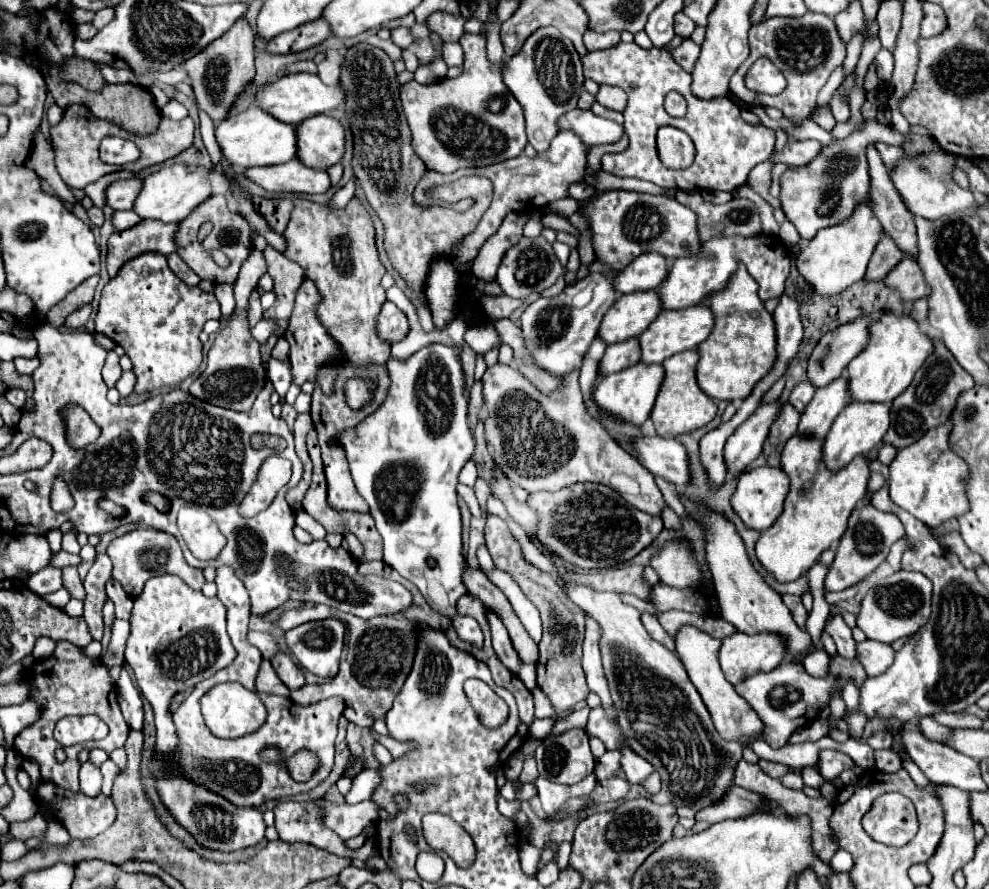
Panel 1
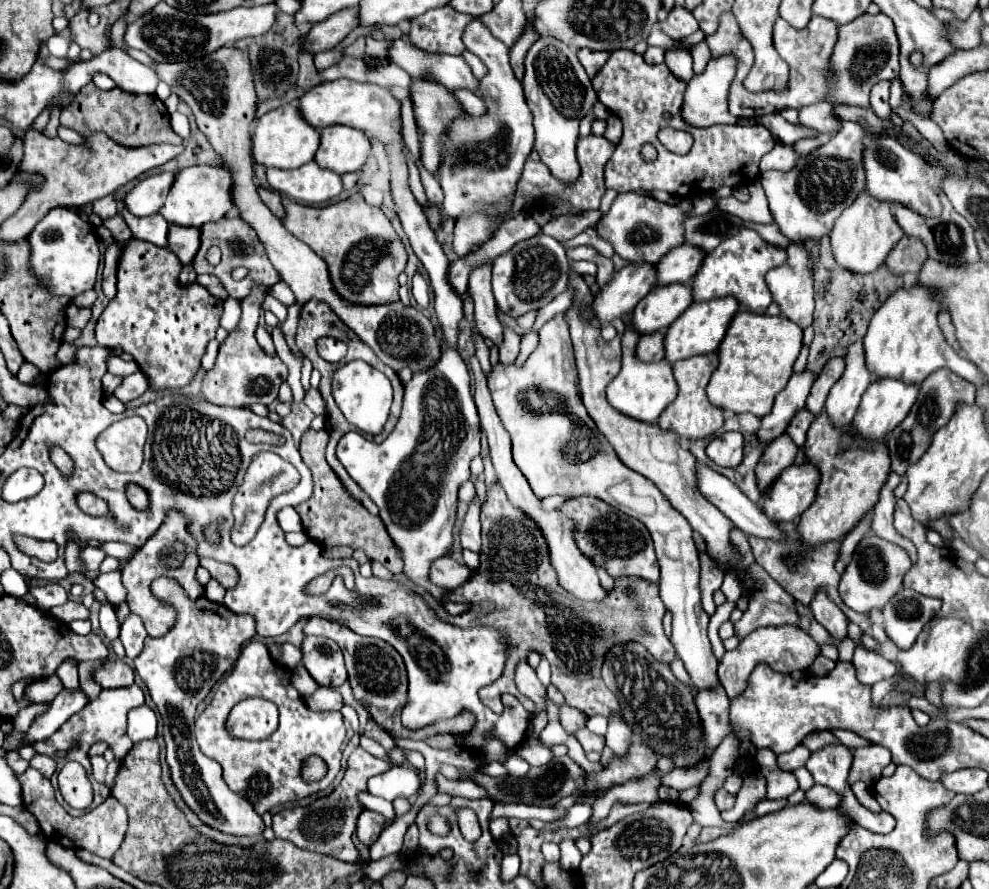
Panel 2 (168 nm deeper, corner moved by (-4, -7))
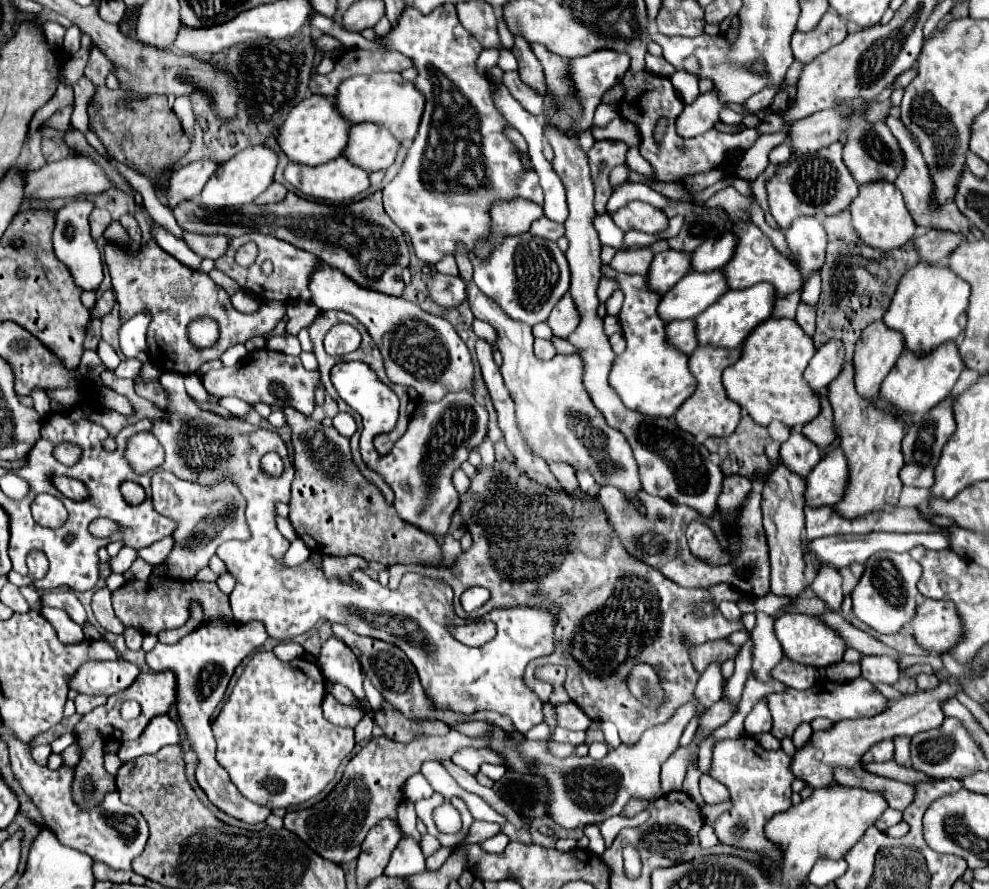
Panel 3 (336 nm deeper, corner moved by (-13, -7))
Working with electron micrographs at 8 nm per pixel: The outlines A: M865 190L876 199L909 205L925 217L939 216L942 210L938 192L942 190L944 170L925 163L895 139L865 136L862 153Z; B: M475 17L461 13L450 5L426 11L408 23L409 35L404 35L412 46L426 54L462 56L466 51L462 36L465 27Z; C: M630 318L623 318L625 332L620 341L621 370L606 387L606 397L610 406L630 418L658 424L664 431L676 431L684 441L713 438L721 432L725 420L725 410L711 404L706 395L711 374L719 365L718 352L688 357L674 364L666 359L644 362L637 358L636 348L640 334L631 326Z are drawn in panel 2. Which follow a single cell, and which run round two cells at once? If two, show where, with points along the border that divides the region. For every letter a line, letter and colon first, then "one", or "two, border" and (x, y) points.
A: one
B: one
C: two, border (672, 364), (671, 369), (678, 391), (676, 396), (658, 416), (658, 423)

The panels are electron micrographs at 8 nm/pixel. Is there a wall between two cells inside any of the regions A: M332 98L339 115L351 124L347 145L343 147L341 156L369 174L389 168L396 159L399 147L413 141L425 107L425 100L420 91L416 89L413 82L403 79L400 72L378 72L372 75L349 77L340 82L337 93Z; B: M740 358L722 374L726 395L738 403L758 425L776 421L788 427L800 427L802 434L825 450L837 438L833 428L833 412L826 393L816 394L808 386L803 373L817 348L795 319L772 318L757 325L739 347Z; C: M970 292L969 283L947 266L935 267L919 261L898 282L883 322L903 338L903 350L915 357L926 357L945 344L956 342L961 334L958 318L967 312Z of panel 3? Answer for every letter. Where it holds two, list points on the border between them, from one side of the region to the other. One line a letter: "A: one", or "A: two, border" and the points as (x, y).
A: two, border (351, 124), (363, 121), (376, 122), (383, 126), (400, 145)
B: two, border (821, 394), (819, 396), (817, 413), (800, 427)
C: one

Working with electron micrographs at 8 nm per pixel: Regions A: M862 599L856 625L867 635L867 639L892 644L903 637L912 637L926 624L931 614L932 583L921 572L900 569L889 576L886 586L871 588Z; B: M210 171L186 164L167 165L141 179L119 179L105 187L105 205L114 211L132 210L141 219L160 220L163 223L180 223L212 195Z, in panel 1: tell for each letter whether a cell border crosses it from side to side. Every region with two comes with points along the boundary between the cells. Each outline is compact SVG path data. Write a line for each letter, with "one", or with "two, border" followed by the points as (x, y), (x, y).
A: one
B: two, border (142, 179), (136, 197), (132, 201), (132, 209)

